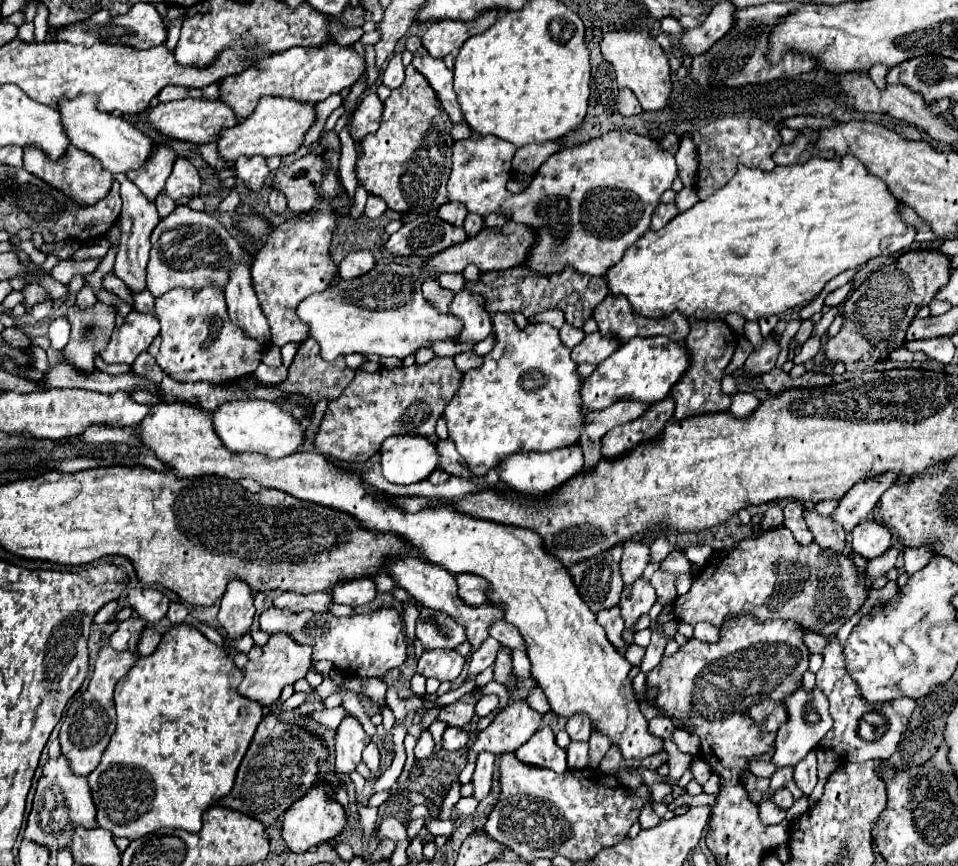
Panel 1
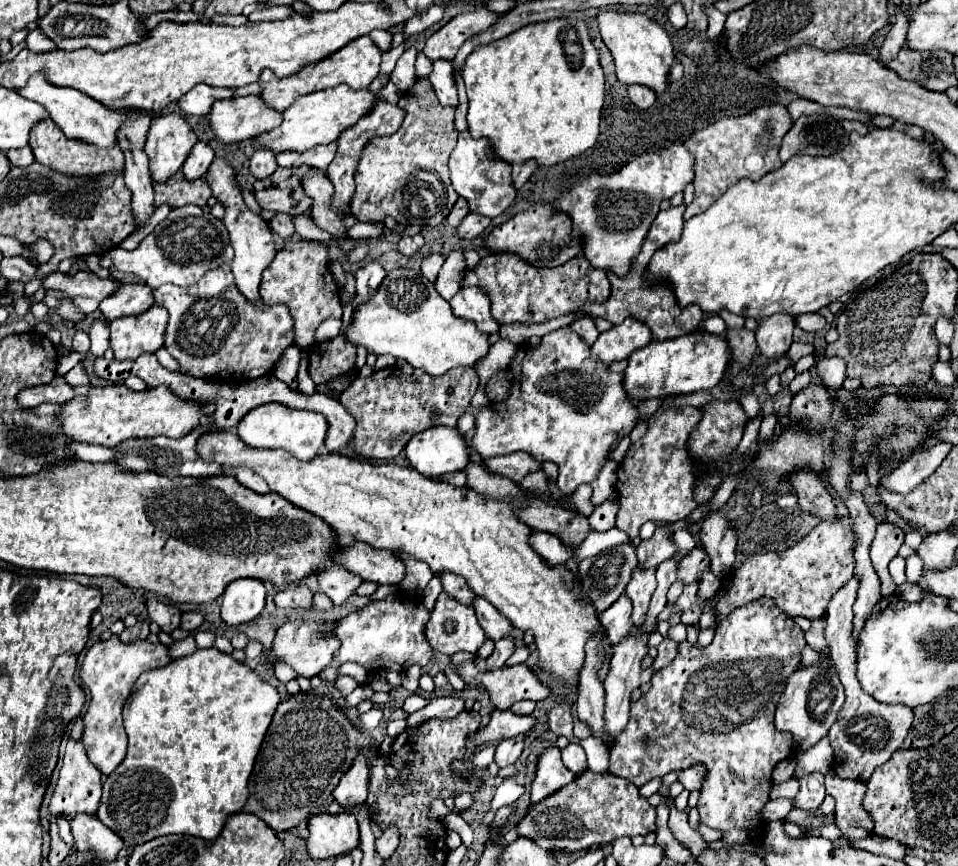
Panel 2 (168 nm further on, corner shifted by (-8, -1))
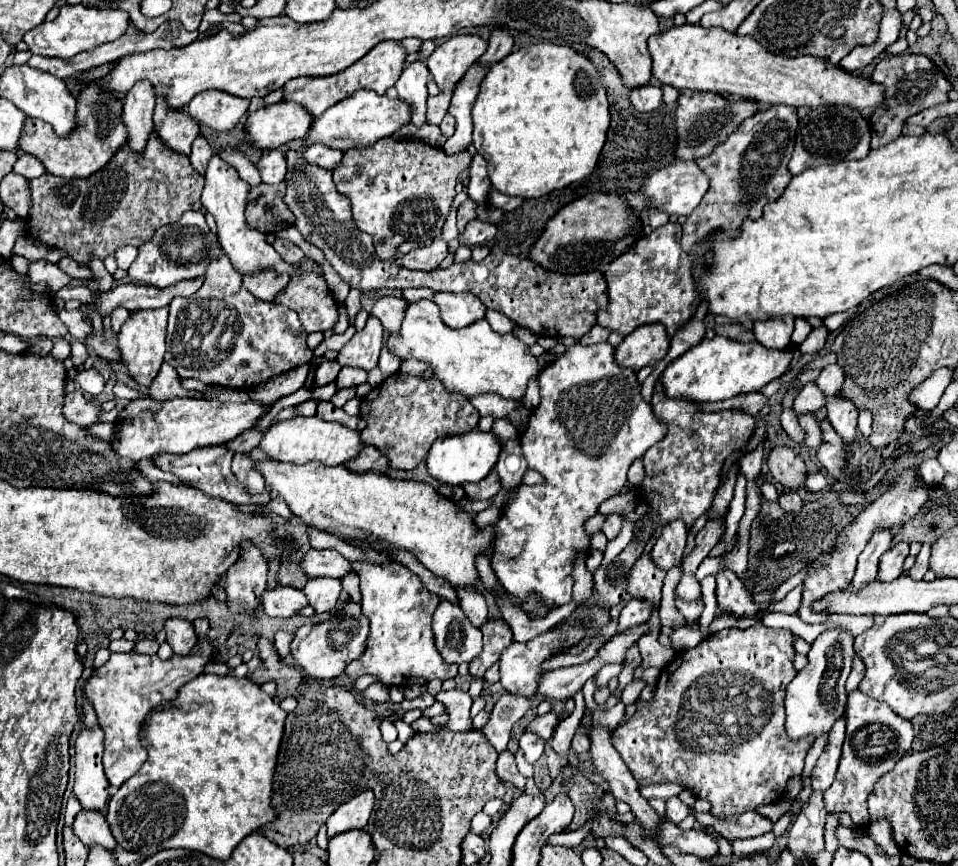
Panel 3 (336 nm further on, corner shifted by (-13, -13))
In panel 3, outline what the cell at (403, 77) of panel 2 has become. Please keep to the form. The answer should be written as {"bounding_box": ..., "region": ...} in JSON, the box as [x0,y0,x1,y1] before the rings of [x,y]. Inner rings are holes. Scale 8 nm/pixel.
{"bounding_box":[396,60,430,126],"region":[[[416,60],[412,64],[406,64],[402,70],[396,90],[398,98],[402,98],[412,108],[412,122],[420,126],[420,122],[426,122],[426,82],[430,78],[430,72],[422,60]]]}

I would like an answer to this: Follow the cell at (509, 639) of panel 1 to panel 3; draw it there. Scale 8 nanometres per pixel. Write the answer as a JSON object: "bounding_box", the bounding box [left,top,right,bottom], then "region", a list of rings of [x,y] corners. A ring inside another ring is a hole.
{"bounding_box":[456,590,488,628],"region":[[[456,590],[460,596],[460,608],[466,612],[470,622],[480,628],[488,620],[488,610],[486,610],[486,600],[480,592],[472,590]]]}

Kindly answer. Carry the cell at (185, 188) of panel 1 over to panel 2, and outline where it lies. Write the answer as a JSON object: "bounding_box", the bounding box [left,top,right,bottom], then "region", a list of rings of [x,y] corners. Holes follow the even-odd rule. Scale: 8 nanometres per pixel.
{"bounding_box":[183,142,215,180],"region":[[[197,142],[193,146],[193,150],[189,152],[189,158],[185,160],[185,166],[183,166],[183,172],[189,180],[197,180],[197,178],[203,178],[209,164],[213,162],[215,158],[215,152],[211,150],[209,144],[205,142]]]}

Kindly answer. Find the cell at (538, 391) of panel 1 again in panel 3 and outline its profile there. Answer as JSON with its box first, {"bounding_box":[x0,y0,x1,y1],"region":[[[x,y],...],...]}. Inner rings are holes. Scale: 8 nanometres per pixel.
{"bounding_box":[492,342,666,604],"region":[[[576,342],[568,346],[558,360],[542,370],[540,398],[538,408],[530,412],[530,418],[520,432],[520,446],[528,466],[536,468],[546,478],[546,484],[519,485],[517,496],[502,510],[496,524],[492,570],[504,588],[520,600],[524,600],[528,592],[536,592],[546,604],[566,604],[570,602],[574,582],[572,554],[576,550],[588,550],[590,546],[590,538],[582,524],[594,516],[602,500],[614,496],[626,484],[630,464],[664,438],[666,426],[656,420],[652,406],[644,402],[636,374],[614,362],[614,348],[608,342],[598,346],[582,346]]]}

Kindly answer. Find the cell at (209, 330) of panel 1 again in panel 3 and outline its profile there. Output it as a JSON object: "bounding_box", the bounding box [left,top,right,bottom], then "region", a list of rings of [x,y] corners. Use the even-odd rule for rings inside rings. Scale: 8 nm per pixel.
{"bounding_box":[164,256,312,390],"region":[[[224,256],[210,262],[204,284],[198,294],[188,298],[174,298],[170,304],[168,318],[168,346],[164,360],[176,368],[180,378],[196,378],[210,386],[228,386],[236,390],[252,390],[274,376],[280,376],[292,368],[308,364],[312,352],[306,346],[306,332],[298,322],[298,314],[286,306],[274,306],[272,302],[258,300],[242,286],[242,276],[234,270],[230,260]]]}

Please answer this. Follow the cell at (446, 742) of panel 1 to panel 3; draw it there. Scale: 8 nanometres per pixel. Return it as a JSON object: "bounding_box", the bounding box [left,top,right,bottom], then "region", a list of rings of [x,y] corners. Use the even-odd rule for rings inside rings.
{"bounding_box":[526,712,558,742],"region":[[[548,712],[548,714],[544,714],[544,716],[536,716],[536,718],[526,726],[526,732],[532,732],[532,734],[536,734],[538,738],[542,738],[544,742],[548,742],[556,724],[558,724],[558,718],[556,718],[552,712]]]}

